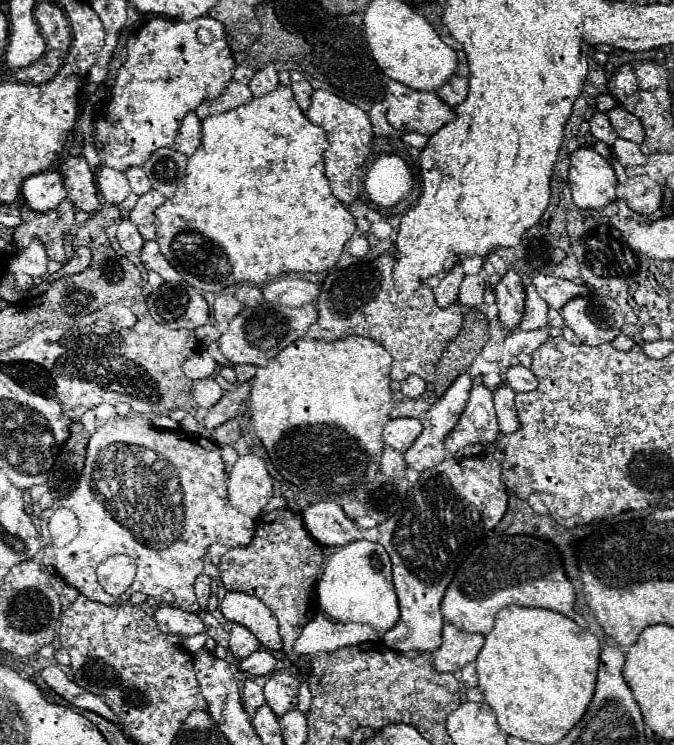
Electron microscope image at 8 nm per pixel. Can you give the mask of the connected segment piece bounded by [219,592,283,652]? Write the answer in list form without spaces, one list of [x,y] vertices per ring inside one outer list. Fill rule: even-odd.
[[[231,592],[221,602],[219,610],[227,620],[233,620],[249,628],[263,648],[271,652],[283,648],[283,640],[279,634],[279,620],[259,598],[247,596],[243,592]]]

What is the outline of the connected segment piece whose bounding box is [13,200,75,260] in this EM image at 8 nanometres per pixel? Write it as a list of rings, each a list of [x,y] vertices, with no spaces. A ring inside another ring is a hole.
[[[63,200],[59,208],[45,212],[45,214],[35,214],[33,220],[23,222],[13,230],[13,240],[19,248],[29,246],[33,240],[41,242],[51,260],[63,260],[63,236],[69,232],[71,224],[75,218],[75,206],[69,200]],[[25,228],[27,228],[27,238],[25,238]],[[57,250],[57,252],[55,252]]]

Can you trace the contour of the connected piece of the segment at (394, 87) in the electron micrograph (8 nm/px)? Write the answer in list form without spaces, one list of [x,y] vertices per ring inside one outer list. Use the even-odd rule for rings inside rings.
[[[397,80],[387,84],[385,100],[389,104],[387,122],[401,132],[421,132],[429,136],[453,116],[451,108],[433,92],[413,90]]]

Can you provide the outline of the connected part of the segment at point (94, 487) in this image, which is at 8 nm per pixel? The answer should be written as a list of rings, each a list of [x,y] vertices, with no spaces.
[[[143,416],[113,418],[91,434],[81,476],[73,492],[65,498],[57,498],[51,508],[57,506],[73,510],[81,530],[71,544],[55,552],[53,566],[83,596],[107,606],[113,606],[115,600],[119,600],[105,594],[95,576],[95,566],[107,556],[125,554],[137,564],[135,582],[121,596],[121,600],[125,600],[131,592],[141,590],[147,596],[179,606],[187,612],[199,612],[201,606],[193,594],[193,580],[203,572],[207,548],[213,542],[221,542],[225,546],[245,546],[255,538],[255,520],[235,510],[229,502],[227,476],[221,464],[221,446],[201,434],[187,438],[173,430],[157,430]]]

